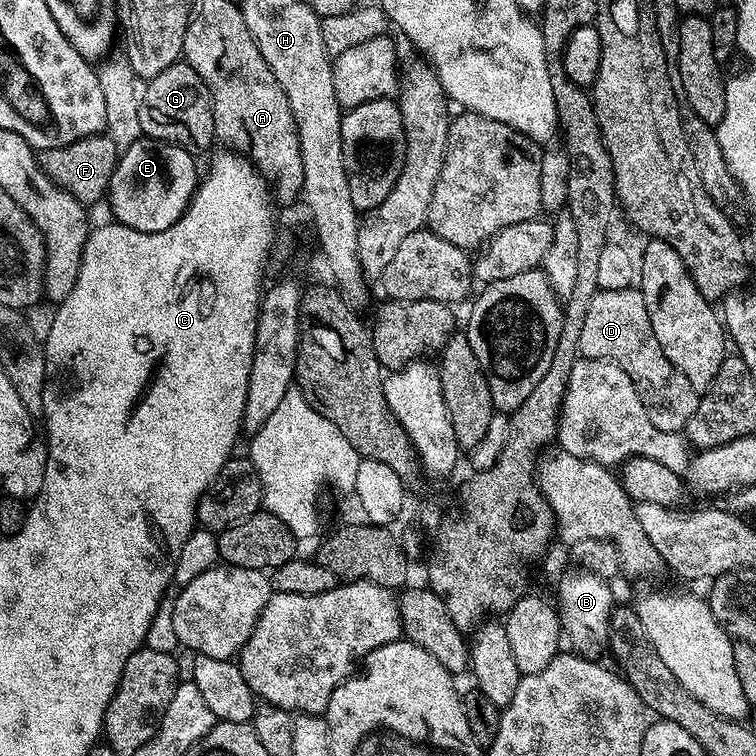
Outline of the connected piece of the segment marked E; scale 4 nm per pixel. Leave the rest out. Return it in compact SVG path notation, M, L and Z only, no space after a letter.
M141 138L135 140L128 148L119 153L114 174L110 178L110 186L106 193L106 204L112 207L111 219L118 224L125 224L139 232L161 232L178 218L188 208L189 202L192 201L192 195L196 193L198 183L198 172L196 176L197 157L193 153L178 145L167 144L166 141Z

